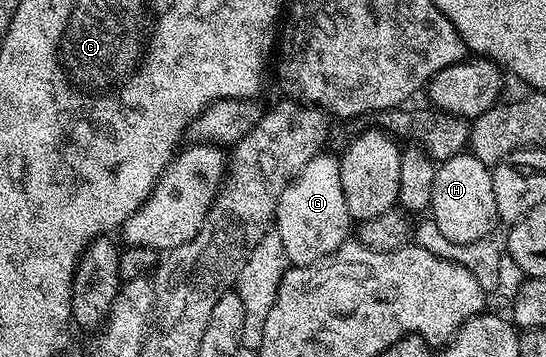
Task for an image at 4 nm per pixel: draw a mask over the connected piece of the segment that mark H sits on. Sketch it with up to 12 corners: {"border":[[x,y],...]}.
{"border":[[471,152],[437,164],[430,214],[445,242],[497,224],[492,169]]}

